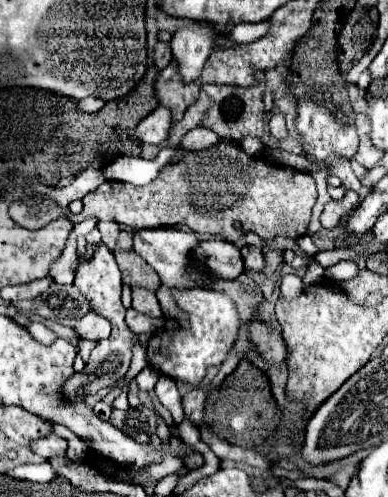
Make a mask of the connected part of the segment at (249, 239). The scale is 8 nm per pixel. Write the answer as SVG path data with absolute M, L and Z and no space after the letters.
M247 233L245 235L242 235L234 244L239 249L247 245L253 245L261 249L264 247L264 245L266 246L266 243L264 244L259 236L254 233Z

